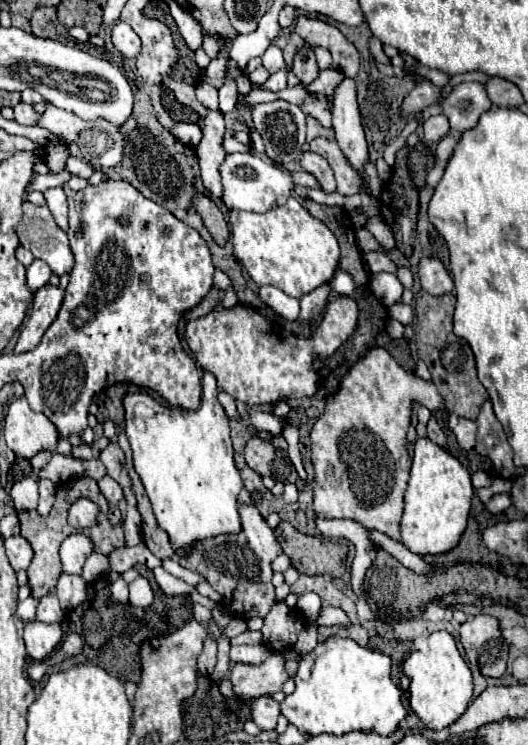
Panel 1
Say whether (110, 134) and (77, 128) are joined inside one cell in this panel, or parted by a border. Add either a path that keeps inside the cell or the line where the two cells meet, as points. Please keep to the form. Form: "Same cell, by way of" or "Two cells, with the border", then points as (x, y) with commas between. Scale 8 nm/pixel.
Same cell, by way of (111, 131), (95, 123)

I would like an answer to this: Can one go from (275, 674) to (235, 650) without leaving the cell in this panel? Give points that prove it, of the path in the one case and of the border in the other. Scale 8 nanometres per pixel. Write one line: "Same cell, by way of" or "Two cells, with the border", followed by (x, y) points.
Two cells, with the border (231, 664), (247, 663), (250, 665), (259, 665), (262, 664), (269, 657), (269, 654), (271, 654), (271, 652)

